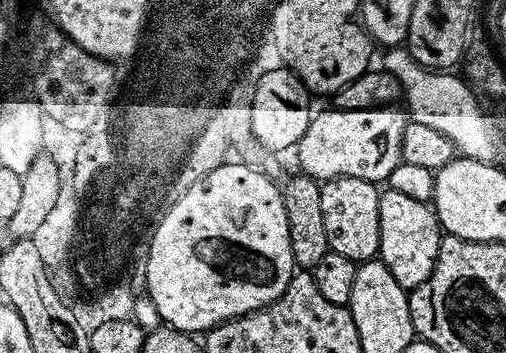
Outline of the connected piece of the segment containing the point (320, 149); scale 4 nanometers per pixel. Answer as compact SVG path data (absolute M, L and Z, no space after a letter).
M393 106L359 111L329 109L311 118L304 137L296 145L298 163L303 172L319 181L340 177L360 177L375 185L389 180L392 169L402 162L402 142L408 122L405 110Z

